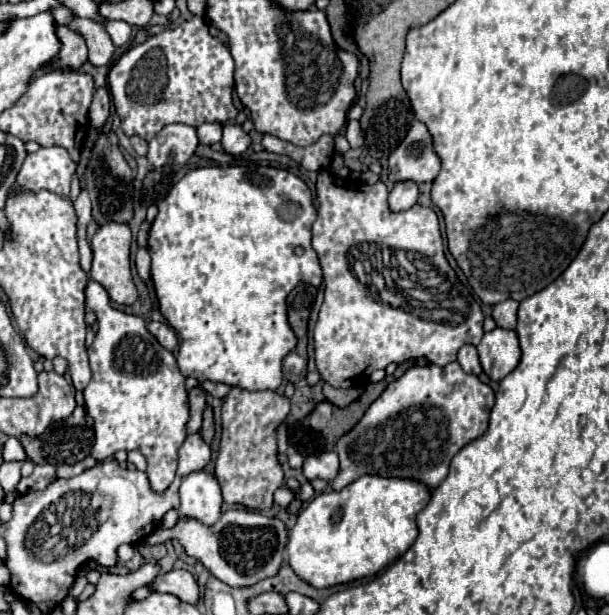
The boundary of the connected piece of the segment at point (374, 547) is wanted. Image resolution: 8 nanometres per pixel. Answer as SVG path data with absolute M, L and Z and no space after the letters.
M359 476L341 492L323 492L315 496L297 516L287 544L287 560L299 578L315 588L329 588L361 578L375 576L387 564L403 556L417 538L415 516L431 500L431 490L417 480L409 478L383 478L383 476Z

